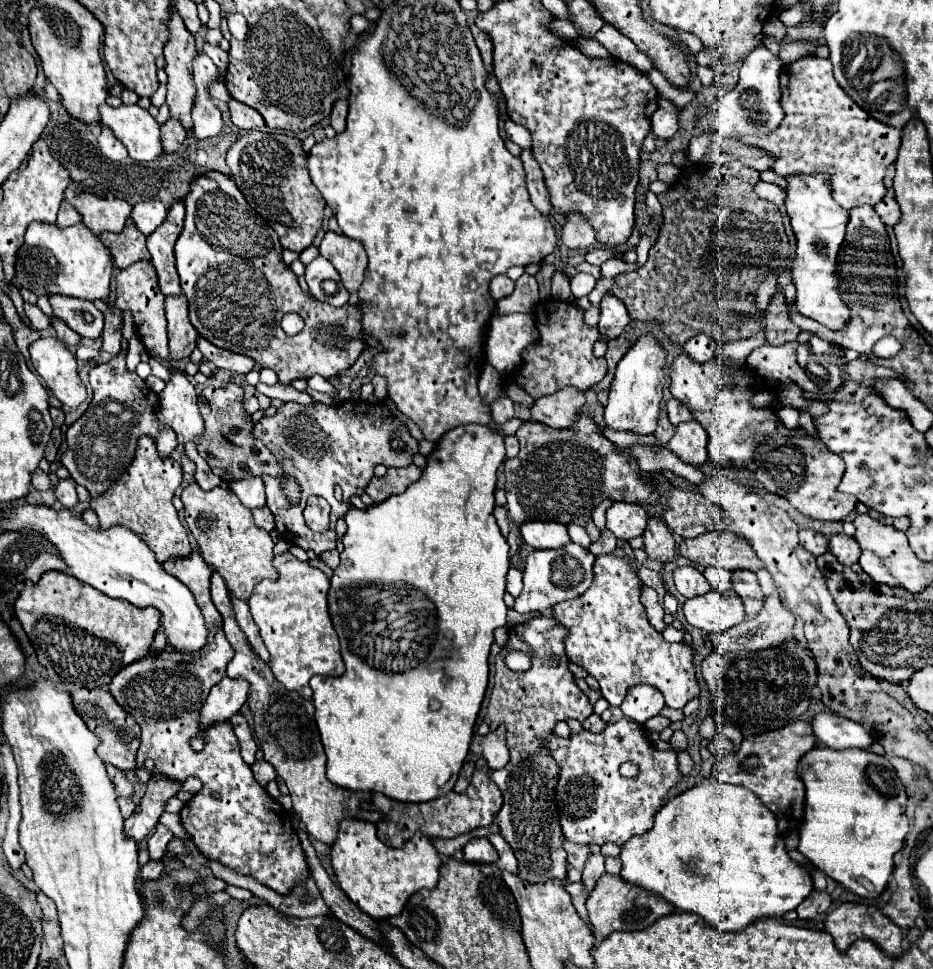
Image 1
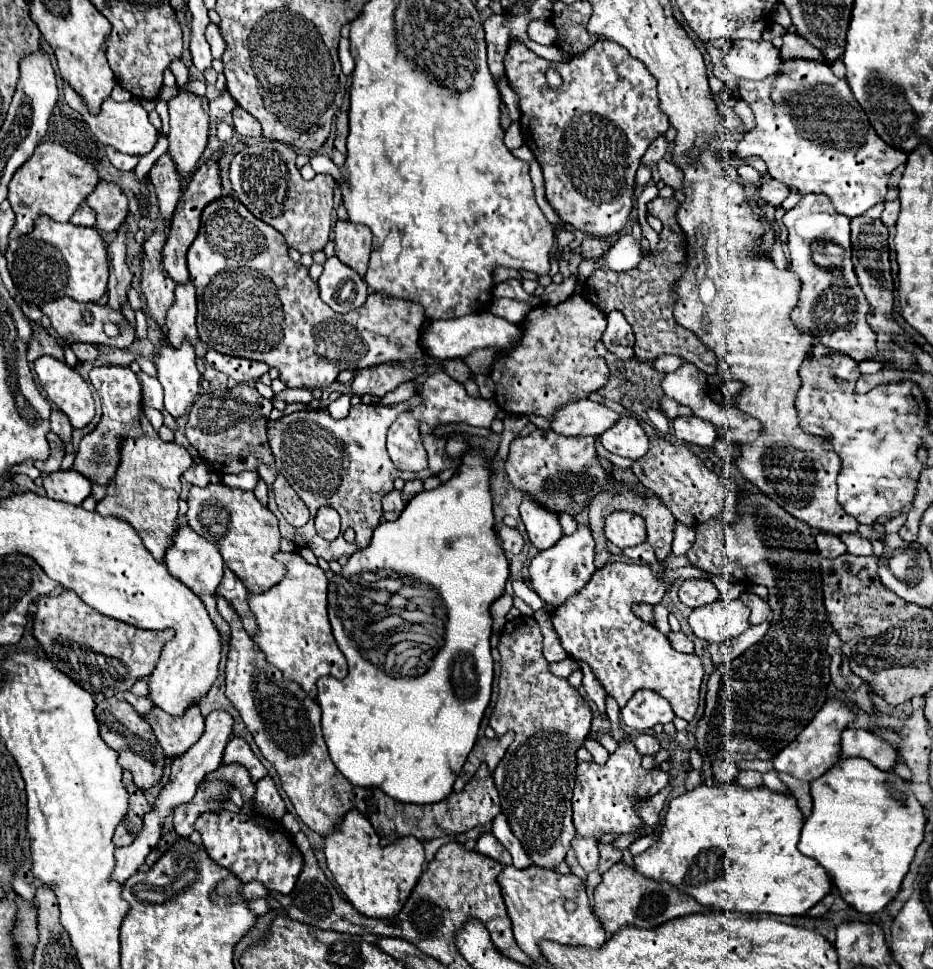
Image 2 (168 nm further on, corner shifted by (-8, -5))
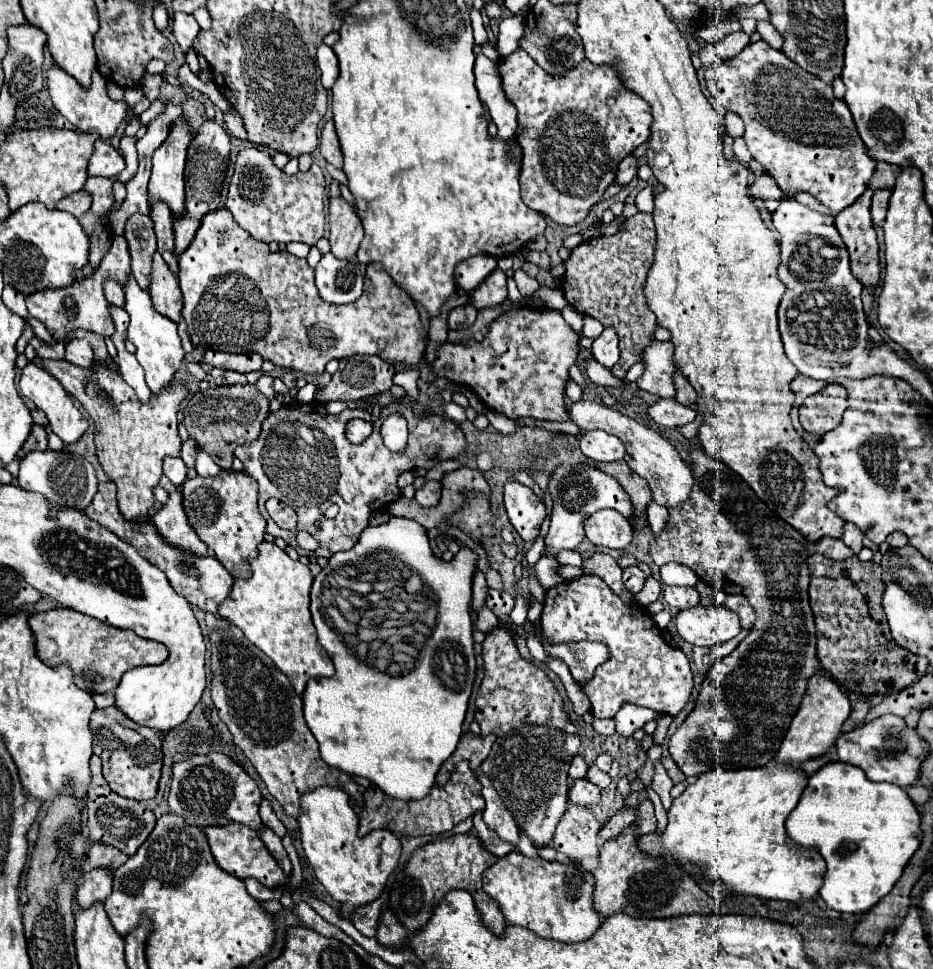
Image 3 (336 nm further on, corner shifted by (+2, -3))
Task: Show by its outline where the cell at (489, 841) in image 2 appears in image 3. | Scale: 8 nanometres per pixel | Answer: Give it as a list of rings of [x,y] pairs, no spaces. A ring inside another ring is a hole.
[[[482,813],[474,815],[474,831],[476,831],[480,843],[484,845],[484,849],[488,849],[490,853],[494,853],[496,857],[502,857],[502,855],[506,855],[506,853],[512,851],[512,845],[504,843],[492,829],[486,827],[486,823],[482,821]]]

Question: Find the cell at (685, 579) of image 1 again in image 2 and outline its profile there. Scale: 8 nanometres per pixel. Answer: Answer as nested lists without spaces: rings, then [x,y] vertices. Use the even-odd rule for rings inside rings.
[[[684,581],[678,589],[678,599],[686,607],[696,609],[714,603],[718,599],[718,589],[710,581]]]

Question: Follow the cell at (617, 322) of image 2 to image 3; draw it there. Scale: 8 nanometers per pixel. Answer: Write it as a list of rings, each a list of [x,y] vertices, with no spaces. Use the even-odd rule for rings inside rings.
[[[606,327],[606,329],[602,331],[602,335],[594,339],[590,351],[592,351],[592,355],[594,355],[594,359],[596,359],[598,363],[602,363],[604,367],[610,369],[610,367],[618,361],[618,357],[620,357],[618,335],[614,333],[614,329]]]

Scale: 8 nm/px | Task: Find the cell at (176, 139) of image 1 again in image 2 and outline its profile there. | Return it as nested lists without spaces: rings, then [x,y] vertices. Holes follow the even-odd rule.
[[[164,153],[156,161],[156,165],[152,167],[152,171],[150,171],[150,183],[156,189],[158,209],[160,209],[160,215],[164,219],[166,227],[168,227],[170,221],[172,221],[174,209],[176,209],[176,203],[178,203],[178,199],[182,195],[180,179],[176,177],[176,167],[170,161],[170,155],[168,153]]]

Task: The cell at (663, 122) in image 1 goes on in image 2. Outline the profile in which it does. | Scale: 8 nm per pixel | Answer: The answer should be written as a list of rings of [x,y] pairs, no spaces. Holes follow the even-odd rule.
[[[664,137],[654,139],[652,145],[648,147],[648,151],[646,151],[644,157],[642,157],[642,165],[646,165],[646,167],[654,167],[654,165],[664,157],[666,149],[668,149],[668,141],[666,141]]]

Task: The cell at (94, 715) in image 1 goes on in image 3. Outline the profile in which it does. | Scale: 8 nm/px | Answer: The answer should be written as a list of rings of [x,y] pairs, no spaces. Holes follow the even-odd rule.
[[[112,705],[106,709],[96,709],[92,713],[90,731],[94,733],[94,753],[102,757],[104,777],[110,789],[122,797],[144,801],[152,799],[158,789],[160,767],[162,767],[162,741],[154,729],[146,729],[142,725],[132,725],[132,723],[136,721],[122,717],[122,713],[118,713],[118,709],[114,709]],[[122,723],[130,723],[130,727]]]

